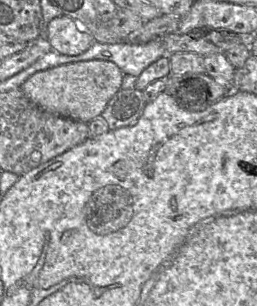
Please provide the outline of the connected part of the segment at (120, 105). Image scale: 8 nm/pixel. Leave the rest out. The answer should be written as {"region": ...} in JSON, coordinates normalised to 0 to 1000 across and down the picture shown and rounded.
{"region":[[[471,291],[420,333],[393,379],[424,425],[459,422],[533,399],[568,340],[549,294]]]}

